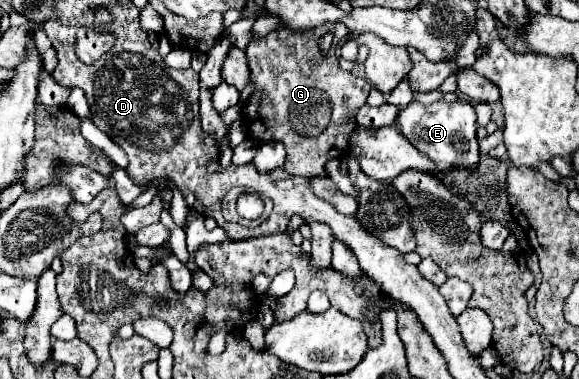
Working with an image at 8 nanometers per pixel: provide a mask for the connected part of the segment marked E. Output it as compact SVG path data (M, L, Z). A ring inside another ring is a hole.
M412 101L406 105L398 117L396 123L400 127L400 133L408 137L408 141L424 155L428 155L440 169L464 165L474 169L478 165L478 139L476 139L476 113L468 101L436 101L432 105L422 105L418 101Z

